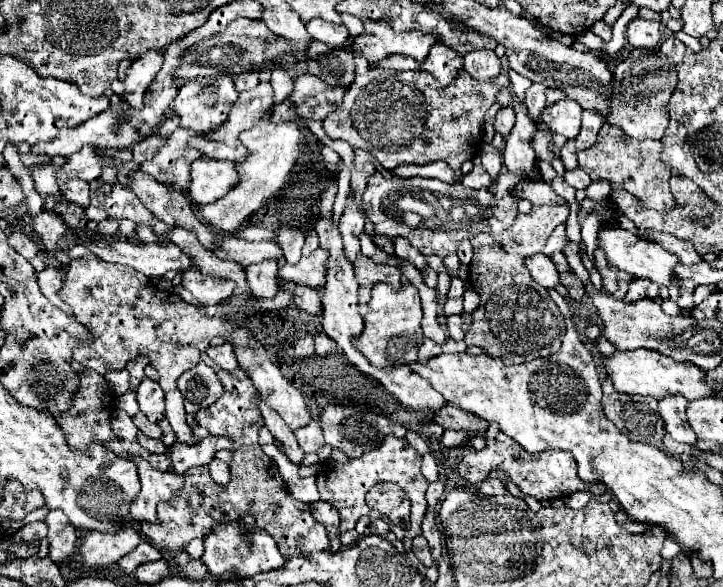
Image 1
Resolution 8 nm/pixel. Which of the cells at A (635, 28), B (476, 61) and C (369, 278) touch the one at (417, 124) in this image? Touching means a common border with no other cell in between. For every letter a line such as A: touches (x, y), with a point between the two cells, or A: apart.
A: apart
B: touches (478, 79)
C: apart

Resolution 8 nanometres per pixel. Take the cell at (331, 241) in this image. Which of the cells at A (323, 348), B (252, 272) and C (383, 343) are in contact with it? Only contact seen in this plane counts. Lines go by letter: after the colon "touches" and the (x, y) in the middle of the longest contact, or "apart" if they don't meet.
A: touches (326, 334)
B: apart
C: touches (356, 347)

